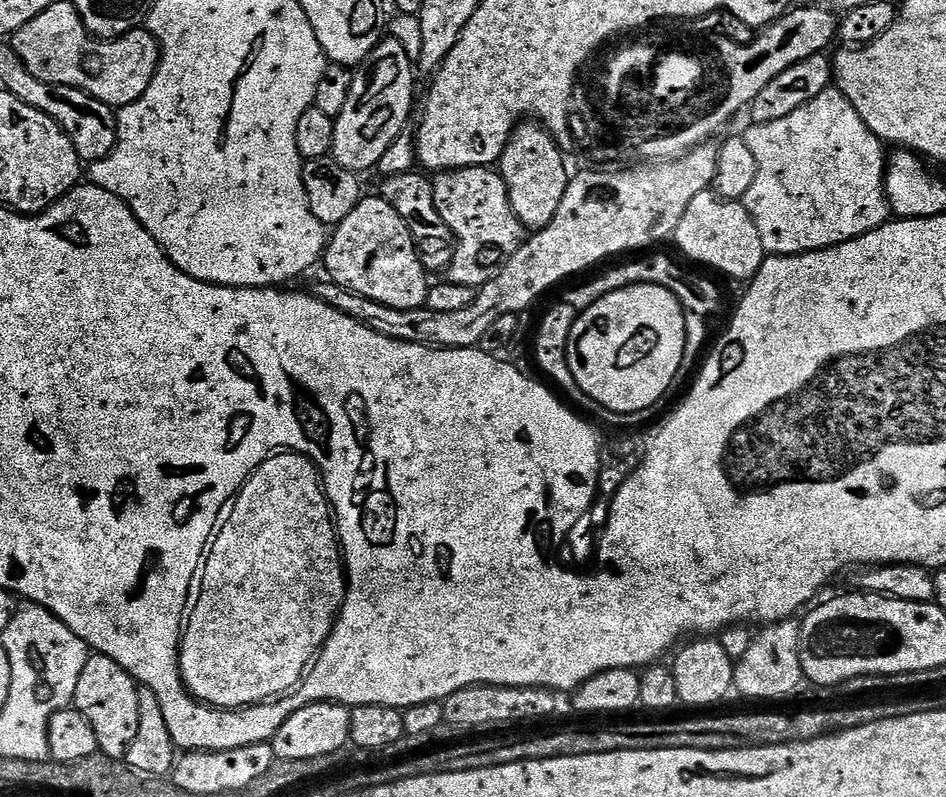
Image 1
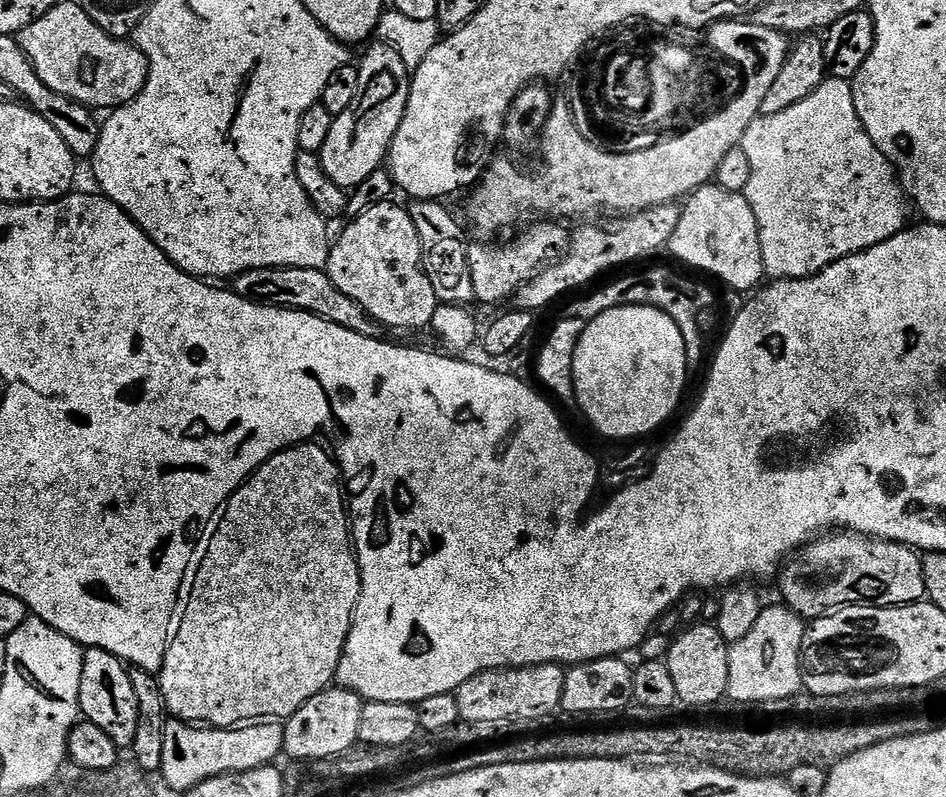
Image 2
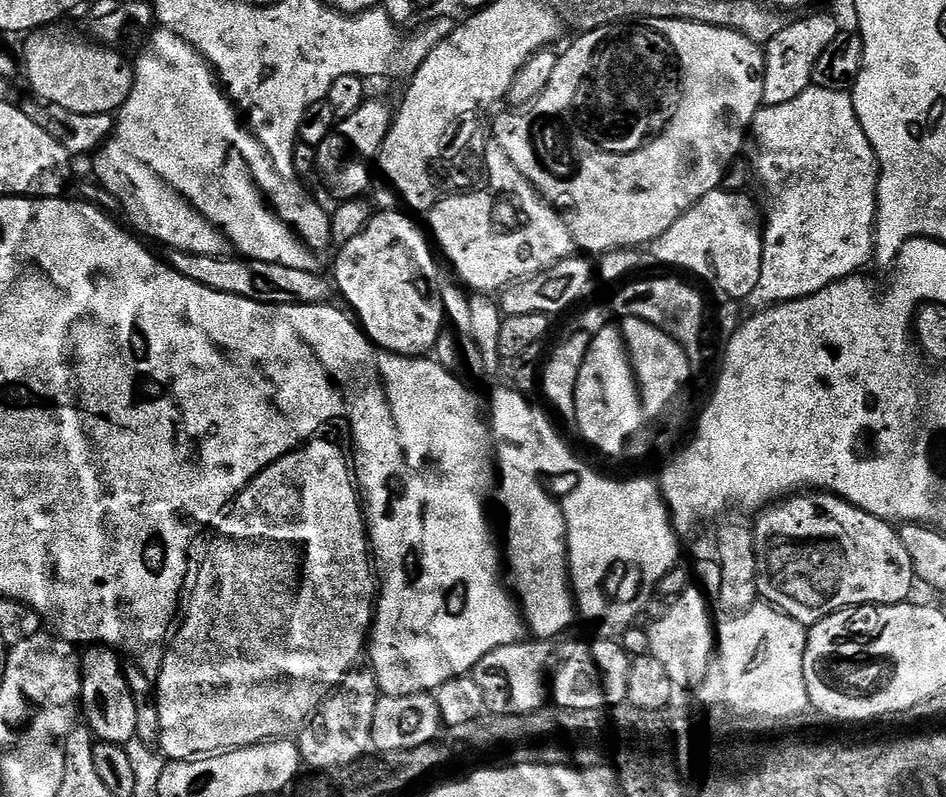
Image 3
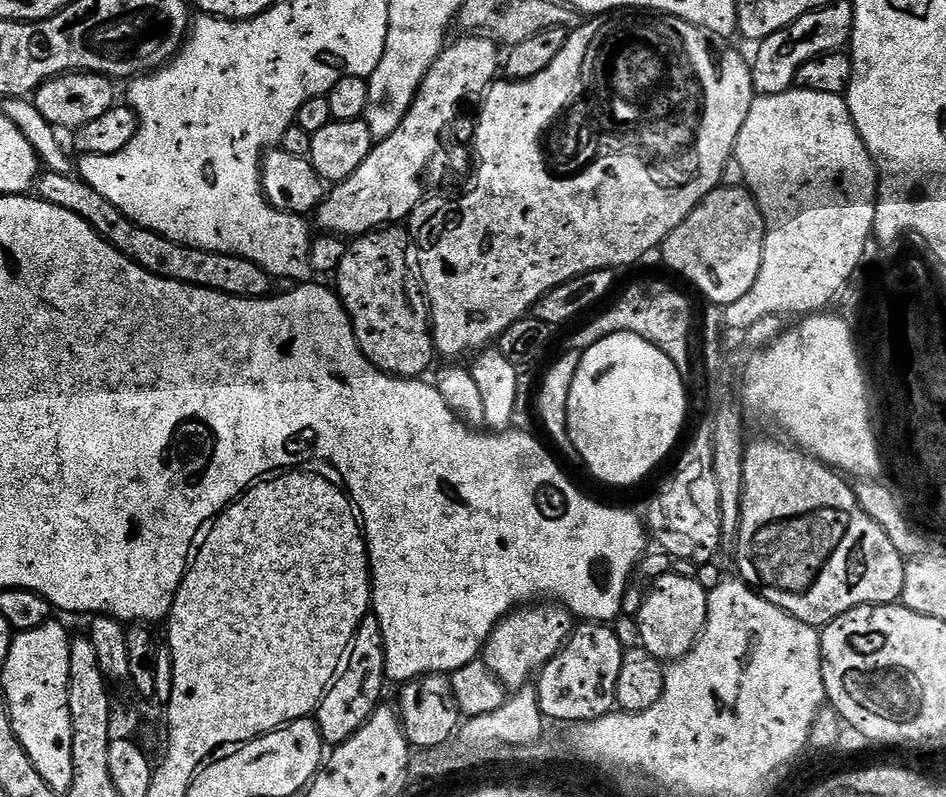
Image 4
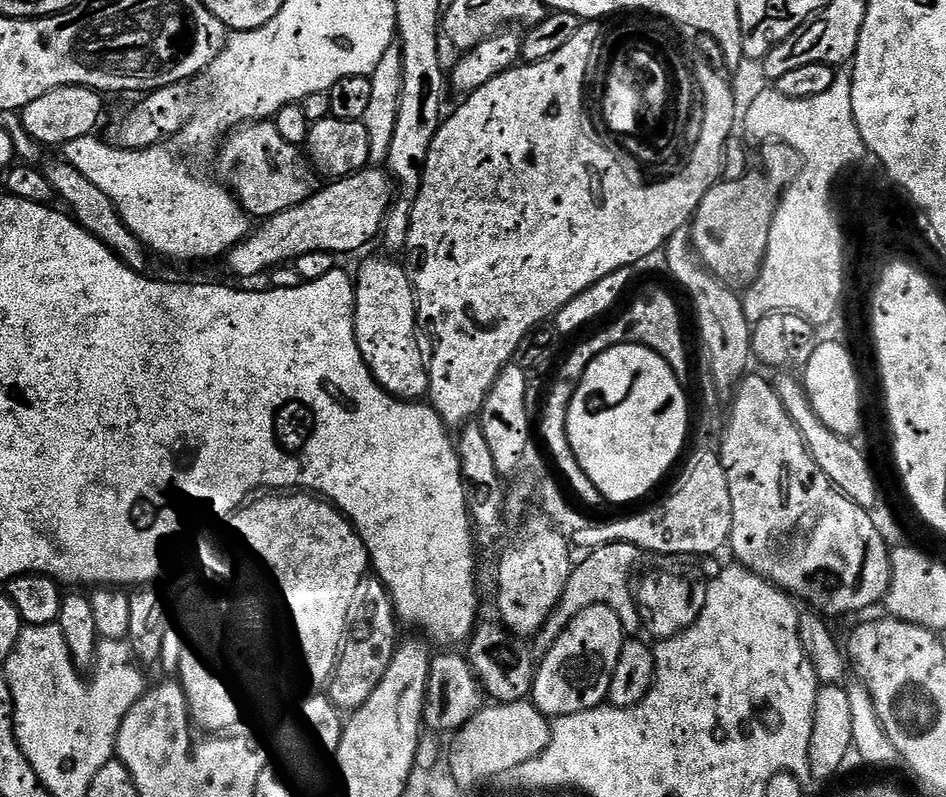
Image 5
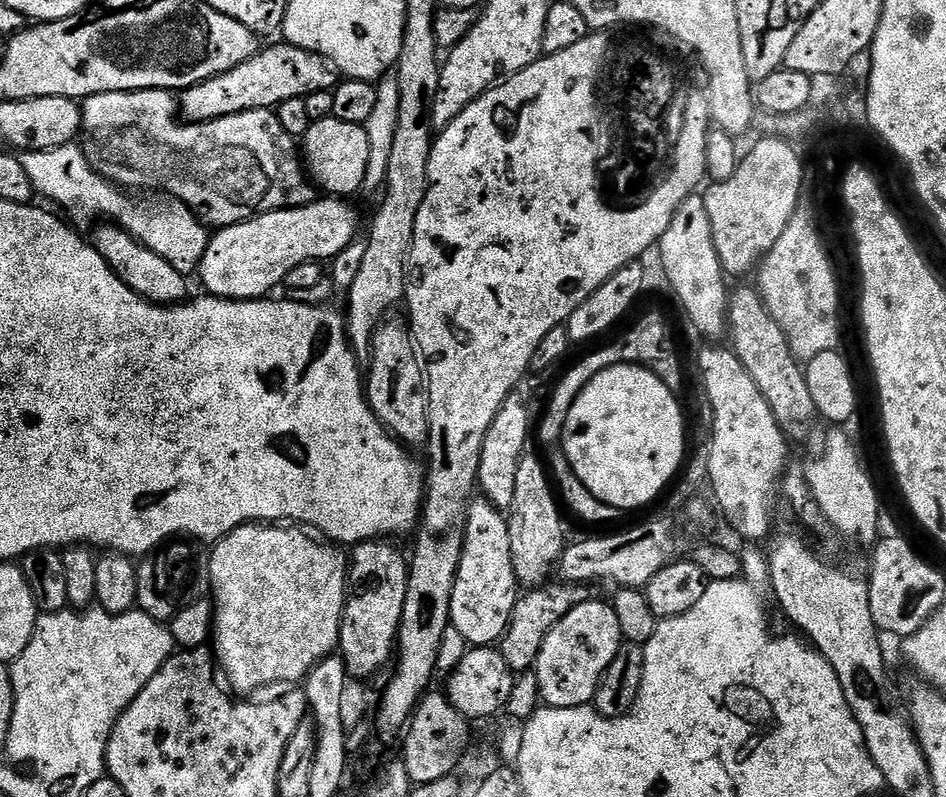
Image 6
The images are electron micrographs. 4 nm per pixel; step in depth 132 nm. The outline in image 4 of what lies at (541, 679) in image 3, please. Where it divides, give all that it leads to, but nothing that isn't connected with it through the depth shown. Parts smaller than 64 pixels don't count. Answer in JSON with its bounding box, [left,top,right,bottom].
[484,602,574,693]

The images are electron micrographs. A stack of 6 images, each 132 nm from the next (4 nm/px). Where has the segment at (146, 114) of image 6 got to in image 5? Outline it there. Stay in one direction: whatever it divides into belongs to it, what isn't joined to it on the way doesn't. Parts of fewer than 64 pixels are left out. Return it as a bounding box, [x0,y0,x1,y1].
[215,122,318,217]

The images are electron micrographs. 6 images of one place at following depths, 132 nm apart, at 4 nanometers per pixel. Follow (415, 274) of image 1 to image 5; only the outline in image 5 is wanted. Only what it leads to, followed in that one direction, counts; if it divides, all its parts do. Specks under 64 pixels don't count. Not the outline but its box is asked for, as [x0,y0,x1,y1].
[350,256,428,402]

